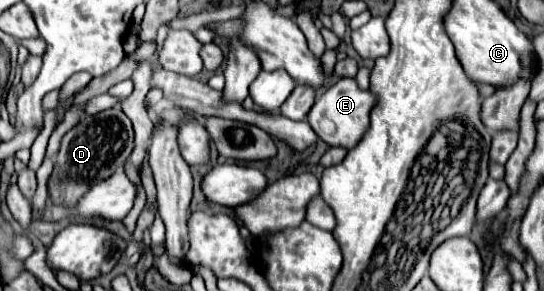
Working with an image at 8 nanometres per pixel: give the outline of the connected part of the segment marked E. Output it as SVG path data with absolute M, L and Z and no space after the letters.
M339 79L315 101L307 121L317 131L317 135L331 147L351 149L359 143L365 129L369 127L369 113L375 107L375 103L377 103L377 95L371 91L359 89L355 79Z

